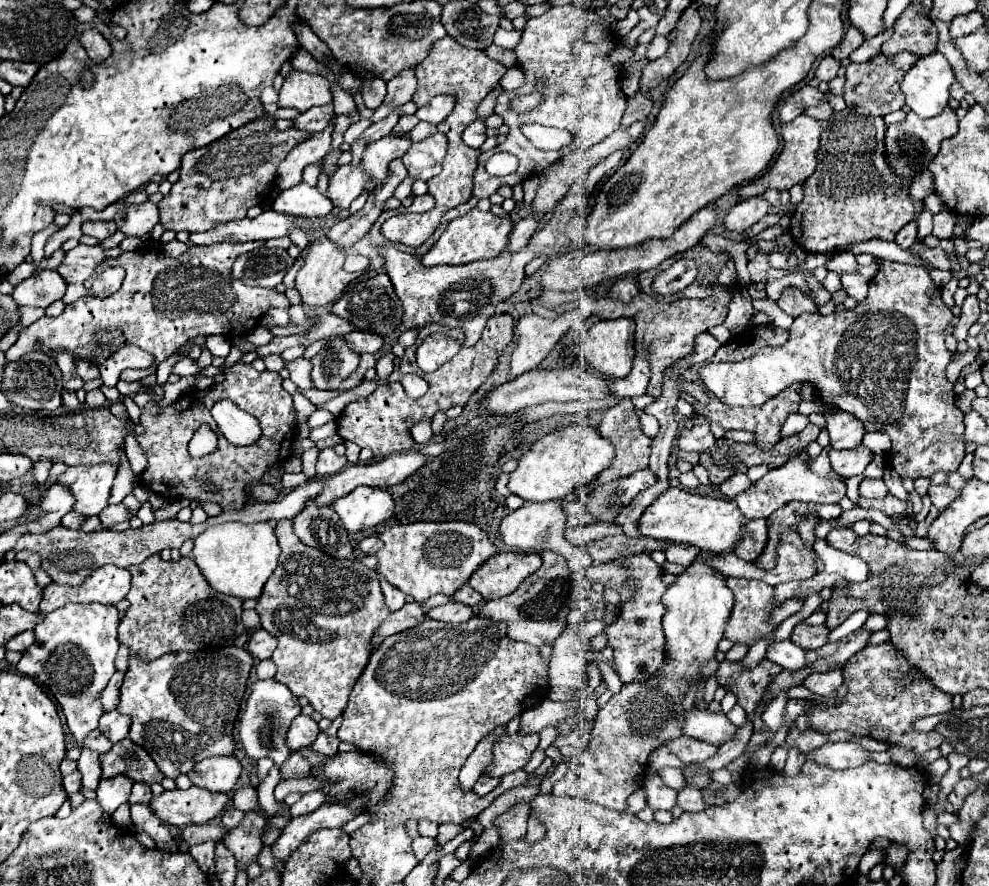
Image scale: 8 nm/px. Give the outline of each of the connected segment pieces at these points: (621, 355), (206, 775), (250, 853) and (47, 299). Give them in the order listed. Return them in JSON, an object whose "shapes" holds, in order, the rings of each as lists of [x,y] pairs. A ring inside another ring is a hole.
{"shapes":[[[[608,319],[594,323],[582,353],[592,369],[612,379],[626,377],[634,361],[634,321]]],[[[208,757],[194,765],[188,777],[196,787],[214,793],[230,793],[236,787],[240,773],[242,765],[236,757]]],[[[248,811],[246,821],[242,825],[228,833],[224,837],[224,845],[228,851],[234,853],[236,857],[236,869],[246,869],[250,863],[256,863],[258,853],[262,849],[262,829],[266,827],[266,821],[262,819],[260,813]]],[[[42,271],[16,285],[12,297],[18,305],[32,305],[44,309],[50,303],[62,299],[66,286],[61,286],[61,283],[61,276],[56,271]]]]}

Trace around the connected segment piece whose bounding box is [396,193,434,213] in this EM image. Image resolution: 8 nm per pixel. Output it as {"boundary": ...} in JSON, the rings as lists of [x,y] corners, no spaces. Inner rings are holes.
{"boundary":[[[426,193],[426,195],[416,197],[410,207],[398,207],[396,213],[414,213],[414,211],[416,213],[424,213],[424,211],[430,211],[432,205],[434,205],[434,197],[430,193]]]}

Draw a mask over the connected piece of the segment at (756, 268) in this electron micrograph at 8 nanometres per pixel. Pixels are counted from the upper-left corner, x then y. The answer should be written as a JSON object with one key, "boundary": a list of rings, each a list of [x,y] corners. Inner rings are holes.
{"boundary":[[[758,253],[750,263],[748,263],[748,271],[750,271],[750,281],[766,281],[766,273],[768,273],[768,255],[766,253]]]}

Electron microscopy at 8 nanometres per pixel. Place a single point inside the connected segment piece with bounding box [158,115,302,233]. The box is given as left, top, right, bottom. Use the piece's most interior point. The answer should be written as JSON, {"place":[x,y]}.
{"place":[220,182]}

